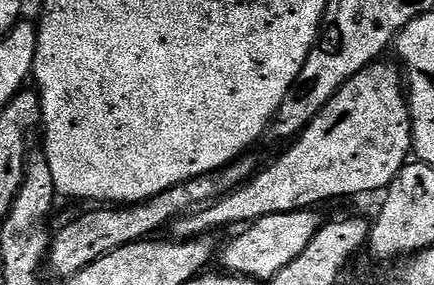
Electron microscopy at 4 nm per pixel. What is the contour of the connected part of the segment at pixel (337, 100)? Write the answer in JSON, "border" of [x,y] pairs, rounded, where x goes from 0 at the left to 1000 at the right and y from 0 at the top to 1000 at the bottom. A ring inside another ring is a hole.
{"border":[[[876,211],[823,253],[823,267],[800,284],[767,351],[730,393],[726,418],[654,523],[664,526],[636,568],[608,596],[604,586],[585,621],[484,723],[406,772],[401,832],[429,842],[477,828],[495,814],[486,807],[505,807],[512,793],[551,800],[611,758],[712,737],[760,695],[889,670],[952,526],[933,274],[922,235],[910,232]]]}

